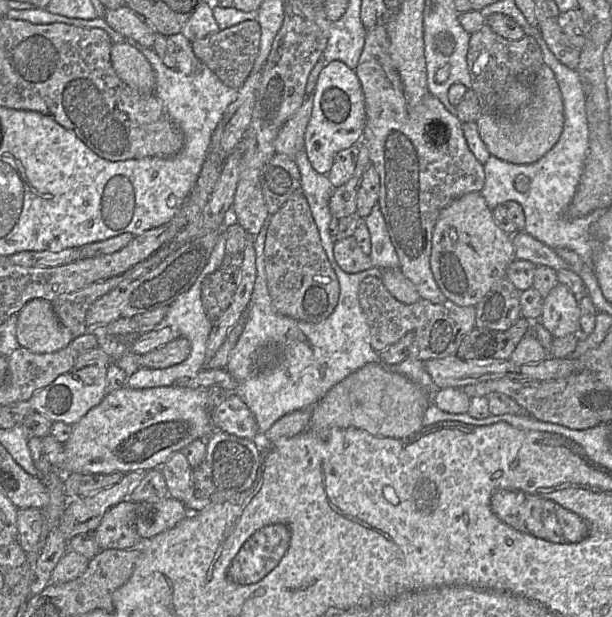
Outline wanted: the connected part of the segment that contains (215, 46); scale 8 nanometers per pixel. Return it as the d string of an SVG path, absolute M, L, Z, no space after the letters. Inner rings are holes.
M246 20L192 42L195 56L231 88L239 89L250 75L259 53L261 27L257 20Z

